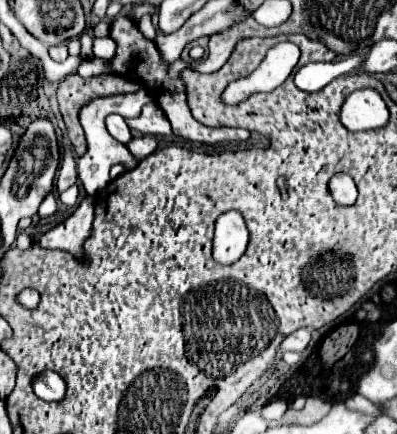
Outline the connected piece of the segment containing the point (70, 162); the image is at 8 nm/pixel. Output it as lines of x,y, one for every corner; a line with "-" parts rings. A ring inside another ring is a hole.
65,144
65,154
63,154
63,160
61,160
61,170
59,170
59,178
57,178
57,190
63,192
73,184
77,184
75,160
73,160
73,154
69,150
69,144

